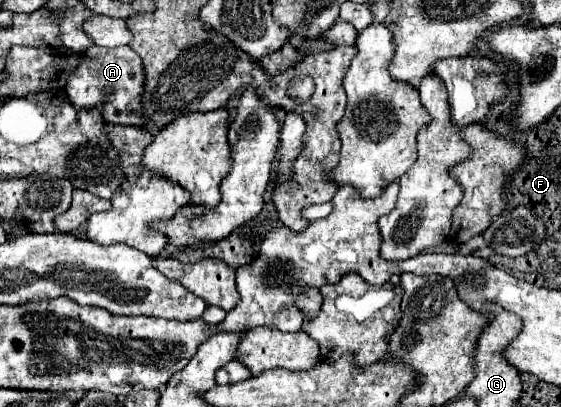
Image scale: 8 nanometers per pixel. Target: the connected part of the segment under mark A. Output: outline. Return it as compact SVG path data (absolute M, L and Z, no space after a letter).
M90 46L78 64L76 71L67 79L65 92L70 104L78 110L82 108L100 108L100 114L106 124L142 124L142 106L140 98L144 92L144 70L142 60L132 52L130 46L118 48L100 48Z

